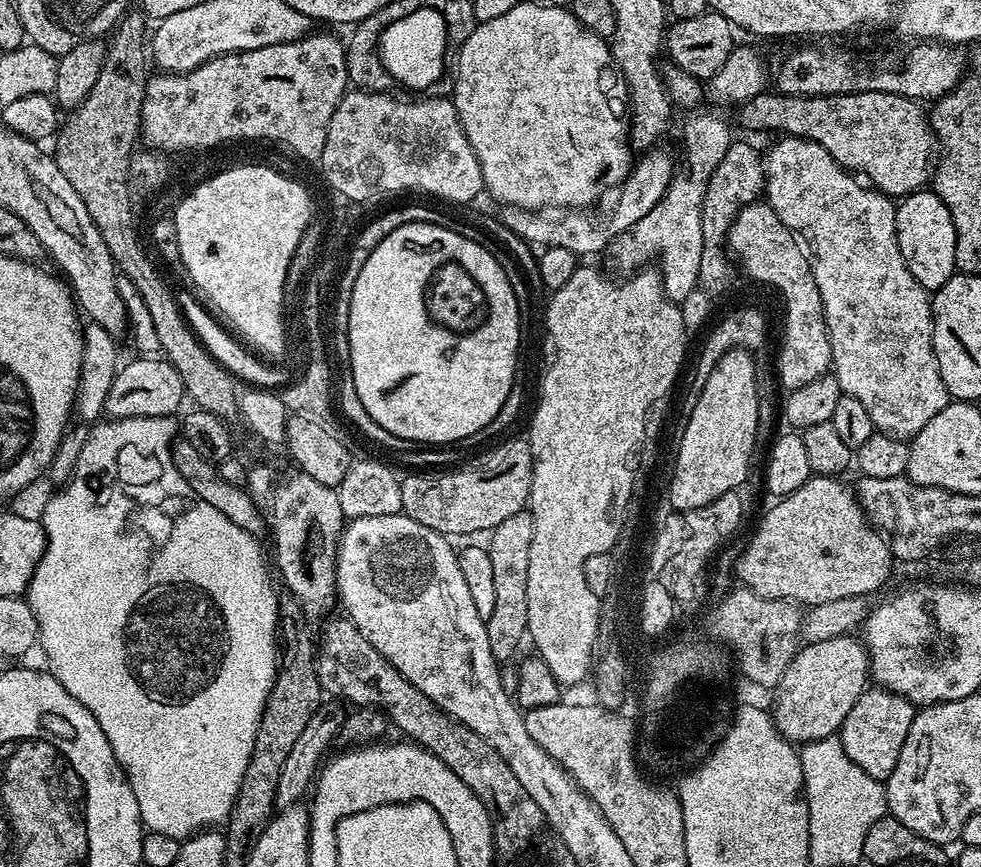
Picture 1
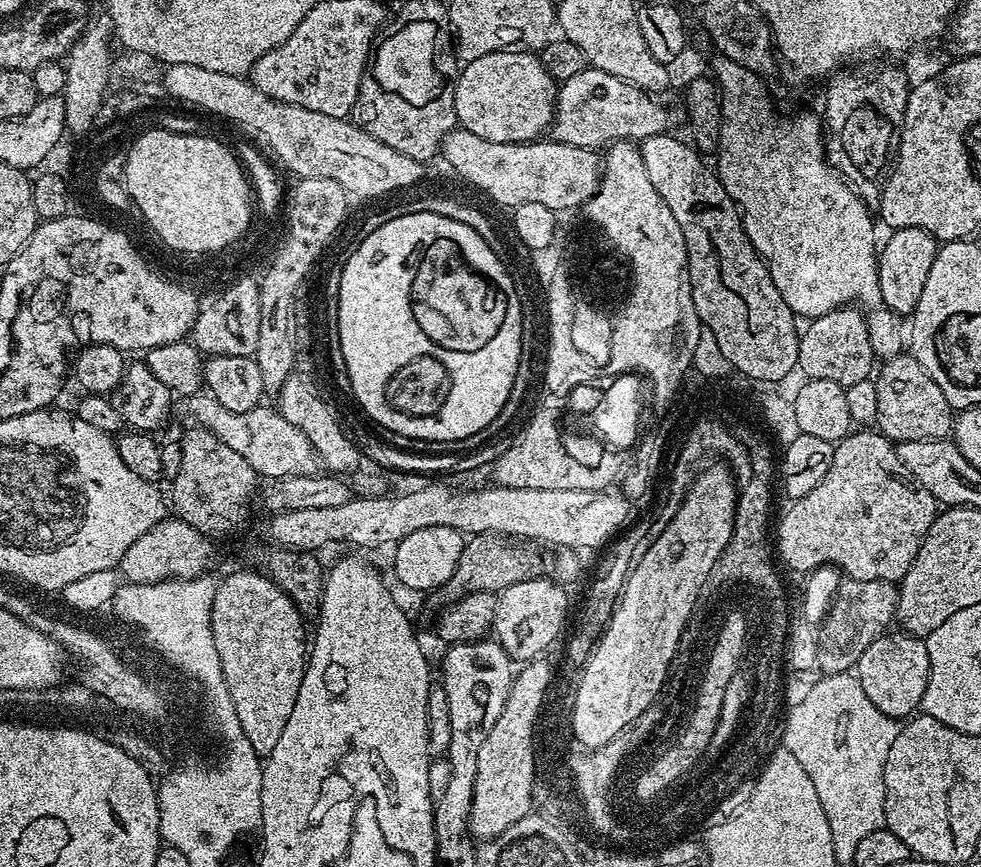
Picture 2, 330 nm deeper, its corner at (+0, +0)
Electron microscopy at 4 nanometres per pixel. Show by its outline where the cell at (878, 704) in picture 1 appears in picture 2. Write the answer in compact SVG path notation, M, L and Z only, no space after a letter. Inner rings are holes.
M903 630L889 631L866 646L862 658L858 658L854 675L860 680L862 690L866 690L866 698L870 698L882 714L897 718L911 717L919 709L922 694L926 694L926 682L930 678L928 645L921 637Z

